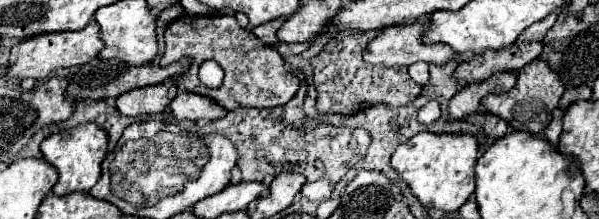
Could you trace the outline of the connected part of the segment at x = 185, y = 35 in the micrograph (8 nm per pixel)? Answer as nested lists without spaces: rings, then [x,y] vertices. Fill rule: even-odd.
[[[182,16],[168,24],[166,28],[166,52],[160,60],[160,66],[168,66],[182,56],[190,56],[194,64],[186,74],[174,76],[172,82],[186,92],[196,92],[202,96],[214,98],[226,110],[236,110],[240,106],[246,108],[272,108],[286,104],[298,90],[298,76],[286,72],[282,56],[276,48],[266,46],[260,38],[256,38],[250,30],[240,28],[234,16]],[[206,60],[216,60],[224,70],[224,82],[220,88],[210,90],[198,80],[198,68]]]

